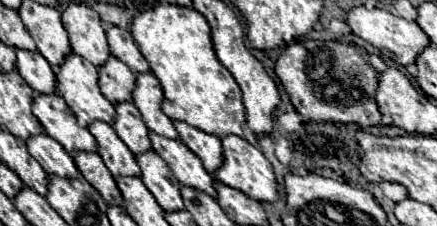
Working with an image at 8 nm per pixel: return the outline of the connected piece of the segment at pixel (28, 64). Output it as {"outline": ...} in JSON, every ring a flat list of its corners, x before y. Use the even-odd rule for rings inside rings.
{"outline":[[17,50,17,70,23,76,23,80,31,88,35,88,35,92,41,92,41,94,55,92,55,74,49,62,39,52]]}

